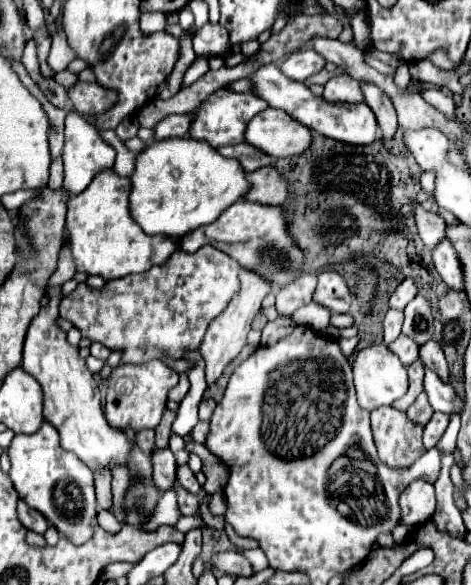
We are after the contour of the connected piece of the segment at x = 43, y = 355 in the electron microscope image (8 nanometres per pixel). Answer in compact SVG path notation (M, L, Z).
M60 287L46 289L50 305L40 309L36 319L28 327L24 341L22 367L28 371L42 387L44 395L44 419L52 423L60 435L60 447L72 451L84 465L92 471L112 471L114 465L128 467L132 443L124 429L114 429L104 417L102 397L94 375L88 371L86 361L80 357L78 347L72 347L66 341L66 333L56 325L58 305L60 305Z

